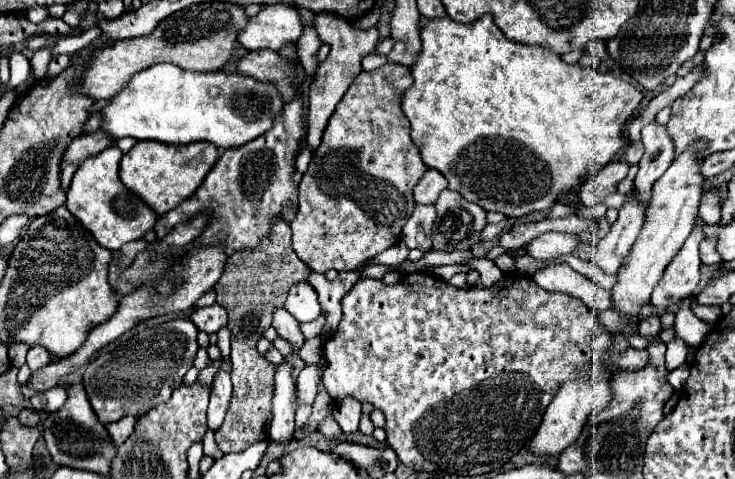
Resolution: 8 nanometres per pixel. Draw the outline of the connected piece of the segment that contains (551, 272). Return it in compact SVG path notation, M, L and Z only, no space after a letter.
M566 263L544 267L544 269L536 271L532 275L532 279L542 289L562 291L562 293L570 293L574 297L580 297L586 305L590 305L592 309L598 309L598 311L610 309L614 305L610 289L602 289L592 279L570 269Z

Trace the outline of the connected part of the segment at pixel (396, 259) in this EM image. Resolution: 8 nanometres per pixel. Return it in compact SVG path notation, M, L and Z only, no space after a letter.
M398 241L398 243L396 243L396 245L392 245L390 249L382 251L380 255L376 255L376 257L371 259L370 265L400 265L400 263L404 263L404 261L406 261L406 257L408 257L408 251L410 251L410 249L408 249L408 247L406 247L402 241Z

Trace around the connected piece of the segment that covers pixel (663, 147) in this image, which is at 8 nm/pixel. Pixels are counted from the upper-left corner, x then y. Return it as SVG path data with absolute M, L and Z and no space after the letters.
M650 123L642 129L642 143L646 147L644 157L640 159L640 169L634 179L634 193L636 201L648 209L652 199L652 185L656 179L664 175L664 171L674 161L674 143L666 133L664 125Z

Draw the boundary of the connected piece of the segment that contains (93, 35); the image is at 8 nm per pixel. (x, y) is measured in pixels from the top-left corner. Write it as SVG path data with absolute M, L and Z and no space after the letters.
M90 27L88 31L84 31L84 33L78 33L78 35L68 35L68 37L60 37L54 45L54 53L52 53L52 57L56 57L56 55L62 55L62 53L68 53L68 55L72 55L72 53L78 53L80 49L84 49L90 41L94 41L94 39L98 39L100 37L100 29L98 27Z

